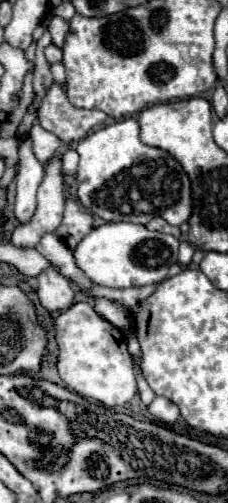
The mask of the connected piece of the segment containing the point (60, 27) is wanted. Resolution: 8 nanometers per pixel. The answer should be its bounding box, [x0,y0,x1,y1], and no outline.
[49,16,69,48]

